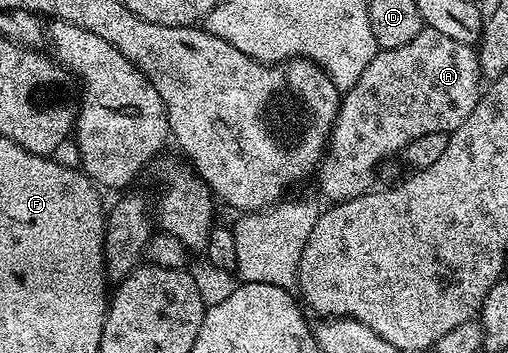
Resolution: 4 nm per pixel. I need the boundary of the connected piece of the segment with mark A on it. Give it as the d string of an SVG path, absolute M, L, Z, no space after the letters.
M424 26L419 37L399 49L378 50L359 81L341 95L341 107L329 141L317 164L317 187L330 204L342 203L374 190L373 174L384 159L404 152L415 137L453 131L481 99L483 76L476 50Z

